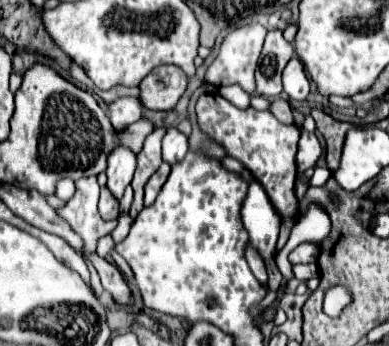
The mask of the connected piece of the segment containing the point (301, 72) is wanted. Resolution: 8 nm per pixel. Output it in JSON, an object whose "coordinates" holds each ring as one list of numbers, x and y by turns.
{"coordinates":[[295,56,289,60,289,64,283,70,283,90,291,100,305,100,309,96,311,80,305,72,305,66]]}

